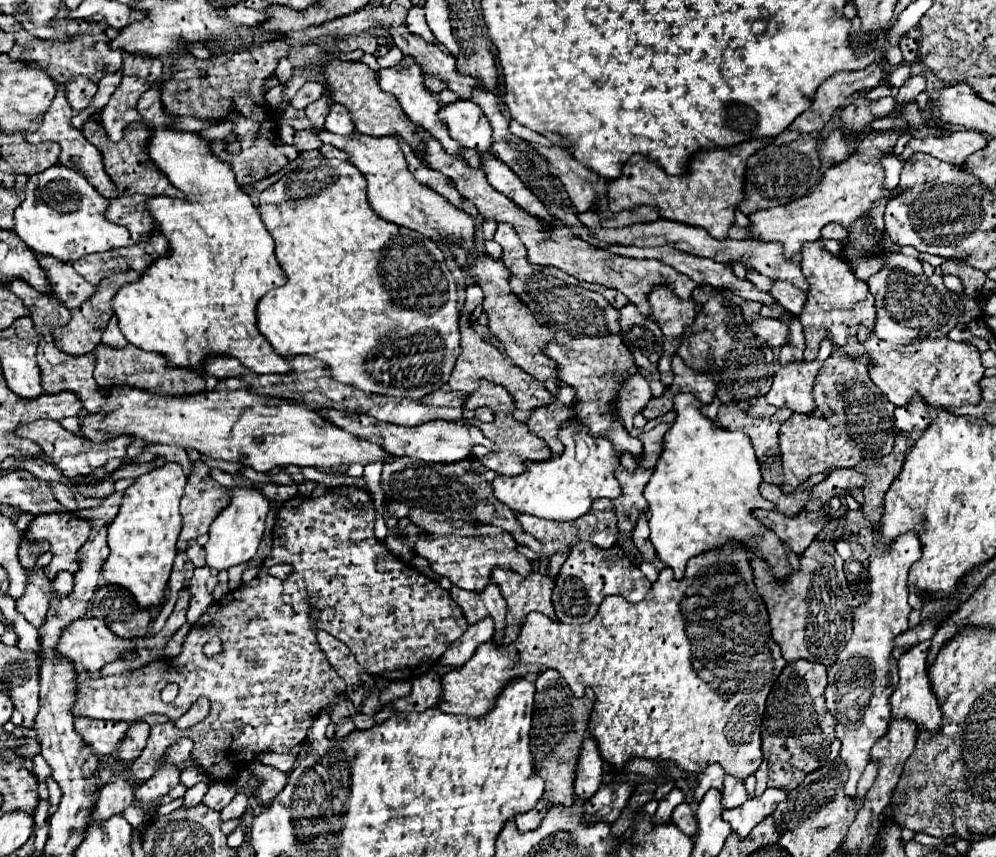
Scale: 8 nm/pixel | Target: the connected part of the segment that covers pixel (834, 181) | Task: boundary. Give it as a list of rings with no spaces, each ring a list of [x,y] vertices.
[[[872,130],[864,140],[858,150],[858,154],[852,154],[848,160],[828,168],[822,174],[822,182],[818,182],[816,190],[806,194],[806,198],[798,198],[786,206],[776,206],[770,210],[758,210],[750,214],[750,232],[752,238],[756,240],[766,240],[766,242],[782,242],[786,248],[786,258],[792,258],[804,242],[820,240],[820,230],[830,224],[838,222],[844,228],[854,222],[854,218],[862,216],[872,208],[872,204],[880,198],[894,198],[896,188],[890,190],[884,184],[884,168],[880,164],[882,156],[892,154],[898,138],[904,132],[900,130]]]

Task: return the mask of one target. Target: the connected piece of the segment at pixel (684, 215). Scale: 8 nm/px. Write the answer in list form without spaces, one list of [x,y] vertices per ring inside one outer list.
[[[770,138],[750,140],[732,148],[698,152],[688,166],[688,174],[684,176],[670,176],[652,160],[634,154],[630,162],[622,168],[622,176],[606,184],[608,208],[610,212],[622,212],[622,210],[632,210],[636,206],[652,206],[658,210],[660,218],[664,220],[698,226],[704,228],[712,238],[726,240],[728,230],[734,224],[734,212],[744,200],[746,160],[768,140]]]

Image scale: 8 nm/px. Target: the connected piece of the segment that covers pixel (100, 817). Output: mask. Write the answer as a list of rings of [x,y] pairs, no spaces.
[[[114,778],[106,786],[102,786],[92,816],[96,822],[104,822],[116,814],[122,814],[132,802],[134,802],[132,786],[124,778]]]

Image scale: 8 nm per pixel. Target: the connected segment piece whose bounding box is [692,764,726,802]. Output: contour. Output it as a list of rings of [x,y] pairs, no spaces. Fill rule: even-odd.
[[[710,764],[704,772],[700,772],[700,774],[696,776],[694,786],[692,786],[694,802],[700,802],[710,788],[722,790],[722,780],[724,780],[724,776],[726,776],[726,772],[722,770],[720,764]]]

